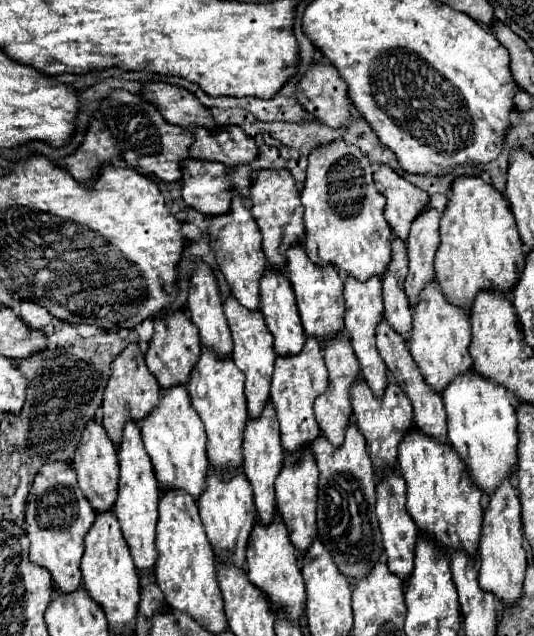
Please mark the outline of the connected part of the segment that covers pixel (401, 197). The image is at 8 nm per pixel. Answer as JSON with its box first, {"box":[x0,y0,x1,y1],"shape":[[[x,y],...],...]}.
{"box":[374,166,430,242],"shape":[[[388,166],[378,168],[378,172],[374,174],[374,182],[376,188],[386,196],[384,218],[392,226],[394,236],[406,242],[410,224],[414,222],[416,214],[420,214],[422,208],[426,208],[430,202],[428,192],[412,186],[408,180],[404,180]]]}

